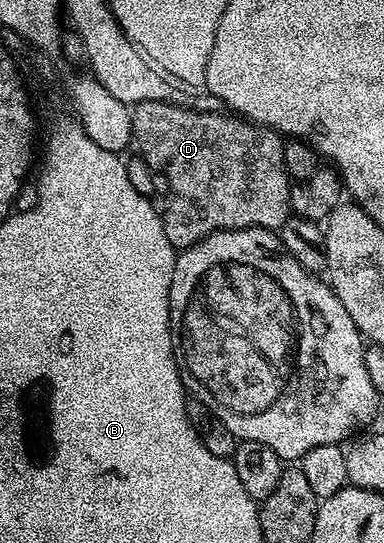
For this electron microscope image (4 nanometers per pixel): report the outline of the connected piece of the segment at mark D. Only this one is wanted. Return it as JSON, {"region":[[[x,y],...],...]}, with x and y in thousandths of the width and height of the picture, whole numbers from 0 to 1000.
{"region":[[[422,184],[417,188],[359,188],[354,195],[344,197],[341,203],[346,214],[346,250],[349,256],[362,258],[367,254],[367,276],[362,276],[365,289],[375,291],[378,300],[385,306],[398,308],[401,315],[417,317],[419,313],[430,319],[430,328],[440,333],[440,350],[451,359],[440,365],[440,381],[424,387],[424,407],[430,411],[430,425],[435,427],[435,442],[451,455],[464,462],[487,459],[492,453],[503,453],[510,446],[523,446],[539,433],[557,431],[563,424],[630,424],[633,420],[654,420],[656,416],[682,416],[688,424],[706,424],[714,427],[729,425],[732,418],[742,413],[742,403],[755,400],[758,381],[753,378],[753,361],[758,355],[758,330],[753,320],[742,315],[742,297],[737,295],[737,280],[742,278],[742,262],[737,260],[734,249],[724,247],[719,239],[701,238],[698,232],[672,232],[664,225],[651,225],[607,206],[586,206],[596,210],[542,210],[534,203],[490,203],[482,195],[458,195],[451,188],[438,184]]]}

